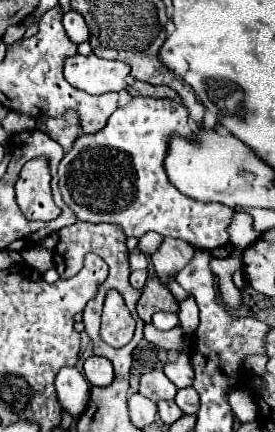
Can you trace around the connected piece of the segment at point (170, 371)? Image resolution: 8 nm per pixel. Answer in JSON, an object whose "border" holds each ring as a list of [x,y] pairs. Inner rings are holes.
{"border":[[[179,354],[179,358],[175,362],[167,362],[163,366],[163,372],[169,376],[169,380],[177,386],[177,388],[187,388],[193,384],[193,368],[189,362],[187,354]]]}

